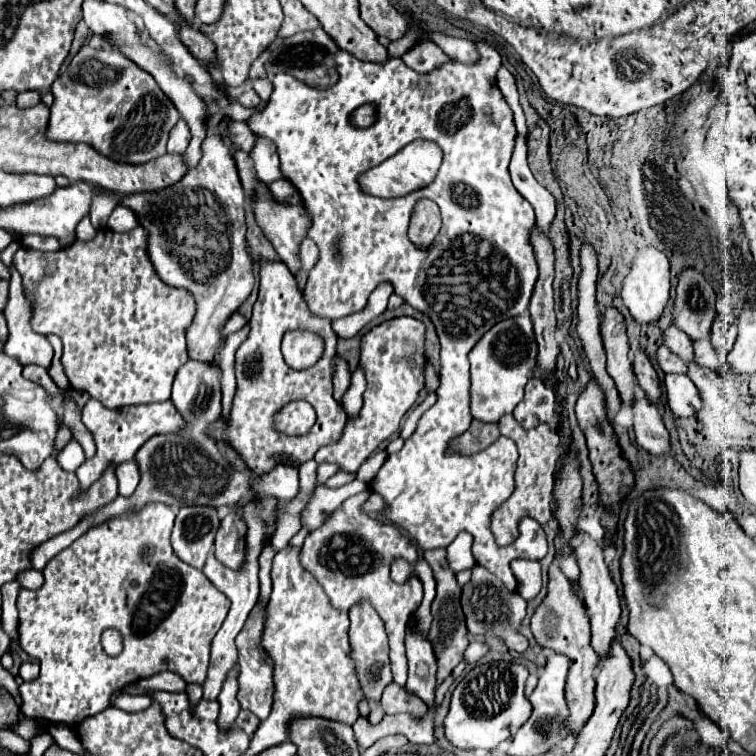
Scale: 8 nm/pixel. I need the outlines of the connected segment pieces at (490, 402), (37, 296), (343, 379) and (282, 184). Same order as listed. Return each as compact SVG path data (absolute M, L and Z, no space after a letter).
M517 316L517 318L507 318L495 324L469 352L469 362L471 362L471 414L473 418L481 422L497 422L501 416L511 414L513 408L523 400L525 384L529 382L531 368L537 362L537 342L535 342L535 334L531 328L531 318Z
M141 226L125 234L103 228L91 242L75 240L57 252L35 252L21 246L13 256L13 266L23 276L27 298L35 304L31 318L35 332L51 332L63 340L61 362L73 390L87 392L107 404L107 408L171 398L175 374L189 360L185 328L195 314L195 300L191 300L187 290L163 284L157 272L153 272L155 268L147 256L147 234Z
M335 356L335 380L333 380L333 388L335 388L335 402L341 406L343 402L343 394L347 392L349 388L349 382L351 382L351 374L349 374L349 368L347 368L347 362L339 356Z
M277 180L269 184L269 190L275 198L282 200L292 196L296 189L294 186L287 180Z

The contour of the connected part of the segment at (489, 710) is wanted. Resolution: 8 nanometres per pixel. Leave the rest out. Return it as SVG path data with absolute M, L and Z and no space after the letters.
M489 662L469 670L453 690L451 708L445 718L445 734L451 740L451 744L467 750L495 750L503 740L511 738L531 716L531 702L523 694L527 676L529 676L527 668L517 662Z

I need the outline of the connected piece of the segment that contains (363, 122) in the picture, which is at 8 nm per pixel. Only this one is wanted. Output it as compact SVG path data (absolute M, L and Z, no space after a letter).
M363 104L361 108L357 108L357 110L351 114L349 122L351 122L355 128L367 128L367 126L371 126L371 124L375 122L375 118L377 118L376 104Z

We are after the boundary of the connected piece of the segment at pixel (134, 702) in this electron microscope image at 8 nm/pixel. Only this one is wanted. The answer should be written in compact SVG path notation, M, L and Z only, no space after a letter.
M119 694L113 702L113 706L125 710L125 712L141 712L145 708L149 708L151 698L149 696L127 696L127 694Z

